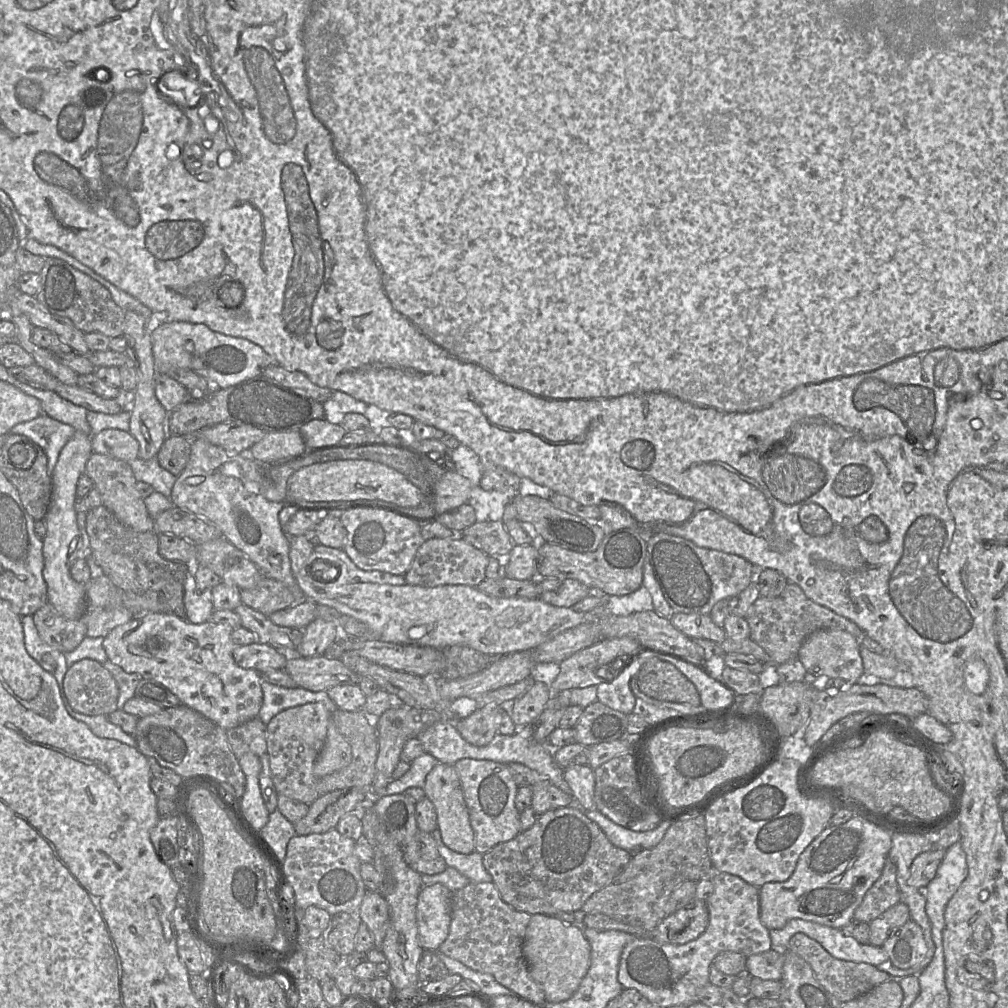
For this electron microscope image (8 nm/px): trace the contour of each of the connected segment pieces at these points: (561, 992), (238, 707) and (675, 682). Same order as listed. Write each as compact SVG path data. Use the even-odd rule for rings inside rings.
M531 915L522 943L530 977L543 991L546 1002L569 999L578 989L590 966L590 944L581 925L567 925L554 915Z
M144 613L135 615L133 619L112 629L109 634L104 637L103 648L107 658L123 668L126 672L138 673L143 678L153 679L163 684L180 699L181 704L196 710L220 727L230 729L257 717L263 703L263 691L261 688L262 676L260 672L254 669L242 668L238 666L233 659L232 653L236 644L231 639L232 630L233 628L229 625L216 624L209 621L202 624L193 624L187 619L180 618L172 613Z
M657 657L646 660L637 679L640 691L651 698L692 706L701 704L695 685L665 660Z

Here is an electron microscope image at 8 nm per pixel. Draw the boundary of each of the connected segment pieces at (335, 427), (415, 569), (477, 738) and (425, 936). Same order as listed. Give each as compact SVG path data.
M331 412L324 419L314 419L299 429L309 448L318 448L340 444L346 430L340 423L334 421Z
M460 536L427 539L417 550L404 575L406 583L423 587L468 585L477 587L486 578L489 555L467 543Z
M486 704L463 719L456 719L454 725L464 740L474 746L485 746L498 733L499 725L506 705Z
M436 883L422 888L418 895L416 921L418 939L424 950L438 951L449 934L452 892Z

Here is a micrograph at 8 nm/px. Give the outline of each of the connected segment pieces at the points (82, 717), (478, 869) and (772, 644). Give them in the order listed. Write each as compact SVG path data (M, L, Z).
M62 692L62 701L70 716L87 724L96 736L115 739L128 746L137 748L137 742L134 736L126 733L120 726L111 723L108 720L107 715L89 716L75 711L71 707L64 692Z
M440 830L432 832L438 851L448 867L453 867L467 877L471 883L492 882L492 876L483 866L483 854L474 850L470 854L461 854L450 849L443 842Z
M791 582L775 598L758 598L748 610L745 620L750 628L750 639L762 647L771 663L776 665L797 658L804 640L817 630L844 630L858 639L865 635L854 622L813 602L798 585Z

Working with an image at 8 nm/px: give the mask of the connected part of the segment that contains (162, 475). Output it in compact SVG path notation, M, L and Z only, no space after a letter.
M138 457L129 465L137 482L145 482L151 485L156 492L170 498L176 476L162 468L157 457L148 460Z

